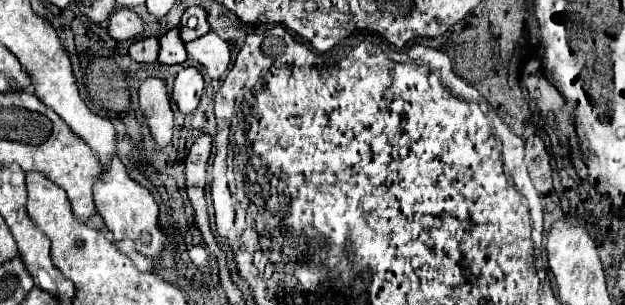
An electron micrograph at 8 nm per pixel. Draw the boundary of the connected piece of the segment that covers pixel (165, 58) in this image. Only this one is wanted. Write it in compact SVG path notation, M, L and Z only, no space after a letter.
M179 26L165 32L159 42L161 42L161 50L159 50L159 62L161 64L183 64L187 54L185 54L185 42L181 40L179 34Z

